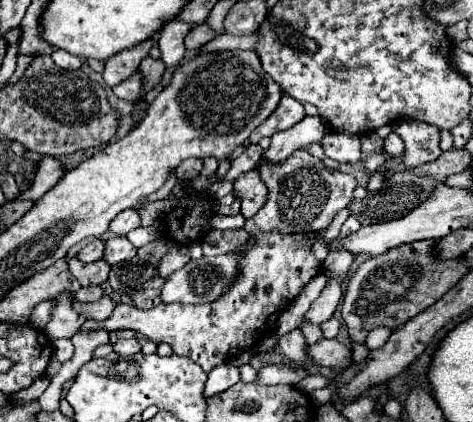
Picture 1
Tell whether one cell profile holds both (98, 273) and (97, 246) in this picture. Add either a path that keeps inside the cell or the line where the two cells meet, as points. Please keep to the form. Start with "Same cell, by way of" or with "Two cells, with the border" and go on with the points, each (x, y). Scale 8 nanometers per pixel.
Two cells, with the border (77, 257), (79, 260), (82, 260), (86, 263), (93, 263), (97, 260), (103, 259)

